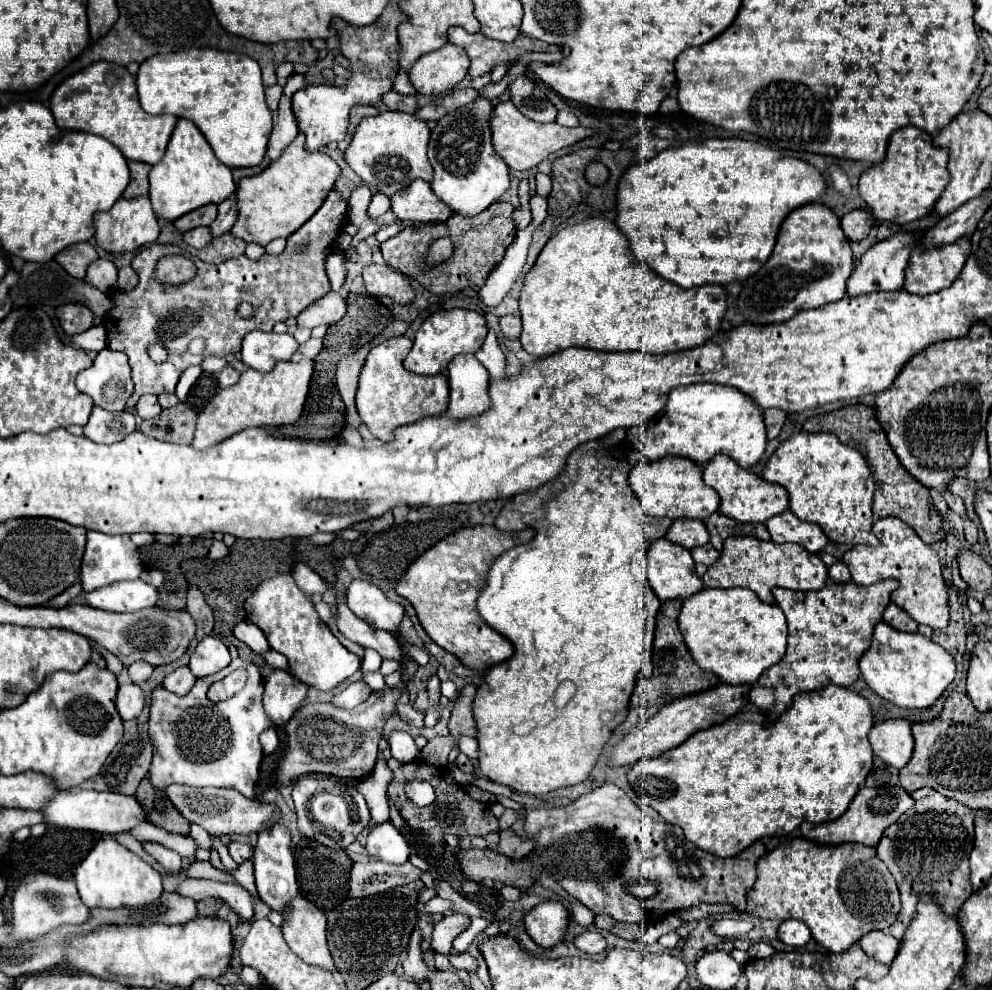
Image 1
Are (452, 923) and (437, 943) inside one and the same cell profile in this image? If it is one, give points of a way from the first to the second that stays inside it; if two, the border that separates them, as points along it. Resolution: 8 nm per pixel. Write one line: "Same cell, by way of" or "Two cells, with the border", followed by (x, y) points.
Same cell, by way of (447, 933)

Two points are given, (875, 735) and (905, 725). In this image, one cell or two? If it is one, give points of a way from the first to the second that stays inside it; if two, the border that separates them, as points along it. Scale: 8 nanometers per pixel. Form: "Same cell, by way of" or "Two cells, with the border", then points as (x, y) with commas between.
Same cell, by way of (889, 729)

